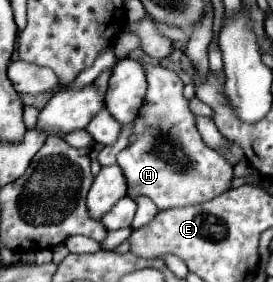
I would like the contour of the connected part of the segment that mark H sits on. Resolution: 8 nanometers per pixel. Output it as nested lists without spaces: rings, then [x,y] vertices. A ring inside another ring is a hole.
[[[144,65],[148,75],[148,93],[134,121],[130,145],[118,153],[118,165],[128,181],[128,195],[150,197],[160,209],[186,207],[204,203],[230,189],[234,179],[234,167],[216,151],[212,151],[196,129],[196,117],[188,107],[188,99],[182,95],[184,83],[178,73]],[[164,145],[164,153],[160,147]]]

